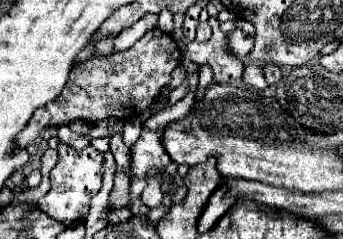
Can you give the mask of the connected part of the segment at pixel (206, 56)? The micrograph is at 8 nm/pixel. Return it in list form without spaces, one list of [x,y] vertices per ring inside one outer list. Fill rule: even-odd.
[[[209,18],[209,24],[213,28],[211,38],[203,44],[191,42],[183,56],[197,62],[197,64],[207,62],[213,68],[213,84],[231,84],[241,78],[243,62],[225,50],[227,38],[221,32],[218,18]]]

